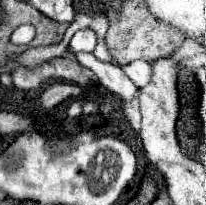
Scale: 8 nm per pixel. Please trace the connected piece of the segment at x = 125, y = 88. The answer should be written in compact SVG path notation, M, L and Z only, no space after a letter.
M78 53L78 63L88 67L90 71L96 73L100 85L104 85L108 91L116 93L118 97L122 97L122 101L130 101L136 93L136 87L134 83L126 77L126 73L118 67L118 65L112 65L112 63L104 63L100 61L96 55L90 55L90 53Z

